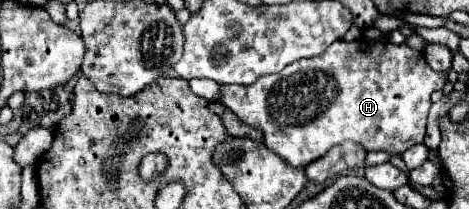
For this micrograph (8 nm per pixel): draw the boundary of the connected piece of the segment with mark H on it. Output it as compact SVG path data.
M337 40L321 56L297 60L279 74L261 76L249 86L221 84L221 104L231 108L245 124L261 128L265 146L281 156L289 166L307 166L341 142L357 142L367 152L383 150L387 154L403 154L415 144L423 144L431 94L447 84L447 76L433 72L423 54L407 44L391 44L389 40Z

